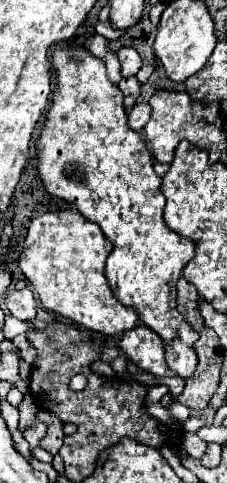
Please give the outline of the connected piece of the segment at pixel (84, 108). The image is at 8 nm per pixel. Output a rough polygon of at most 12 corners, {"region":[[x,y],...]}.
{"region":[[85,47],[55,49],[35,141],[49,195],[113,243],[117,301],[169,343],[199,339],[175,281],[195,243],[123,93]]}

